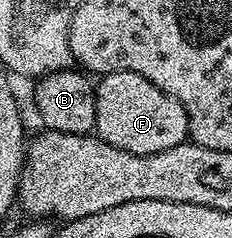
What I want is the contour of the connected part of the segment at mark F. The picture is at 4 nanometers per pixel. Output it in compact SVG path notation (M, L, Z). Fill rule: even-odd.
M133 71L104 73L95 85L94 136L133 155L169 151L188 140L185 107L173 95L161 91L145 75Z

